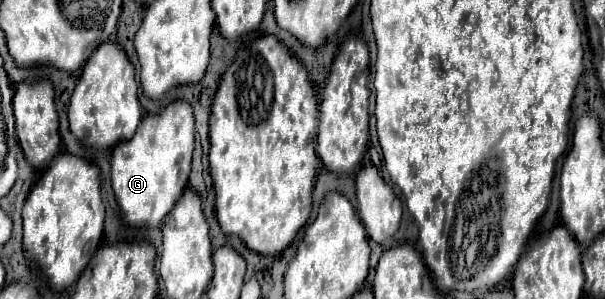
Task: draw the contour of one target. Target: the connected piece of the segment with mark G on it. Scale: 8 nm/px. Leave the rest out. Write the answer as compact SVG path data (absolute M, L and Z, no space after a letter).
M185 101L167 105L159 115L143 117L135 137L113 149L111 183L121 207L123 221L129 227L161 227L167 213L181 199L193 157L193 113Z

